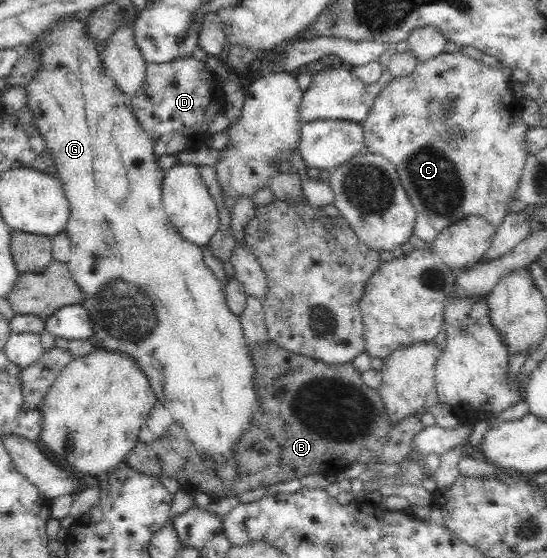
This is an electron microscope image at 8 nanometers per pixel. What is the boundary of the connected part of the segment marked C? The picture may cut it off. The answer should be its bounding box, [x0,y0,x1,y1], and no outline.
[362,51,530,243]

